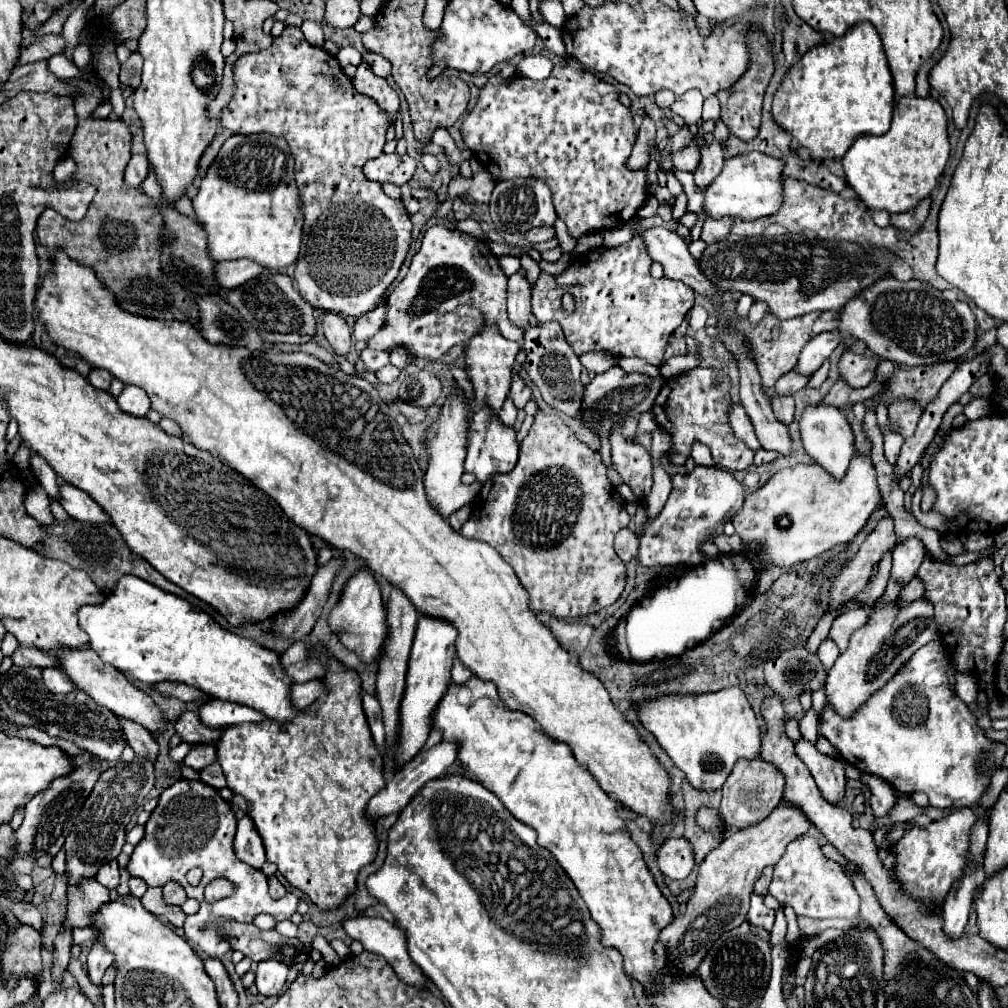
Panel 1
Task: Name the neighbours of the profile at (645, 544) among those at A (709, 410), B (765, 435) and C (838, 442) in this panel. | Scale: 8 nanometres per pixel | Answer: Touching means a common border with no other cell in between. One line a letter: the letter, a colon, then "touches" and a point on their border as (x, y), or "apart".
A: touches (724, 468)
B: apart
C: apart

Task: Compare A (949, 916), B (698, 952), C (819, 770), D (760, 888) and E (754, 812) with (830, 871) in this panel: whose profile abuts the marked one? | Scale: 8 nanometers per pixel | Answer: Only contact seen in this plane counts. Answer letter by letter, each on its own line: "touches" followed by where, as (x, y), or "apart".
A: apart
B: touches (785, 848)
C: apart
D: touches (770, 880)
E: apart

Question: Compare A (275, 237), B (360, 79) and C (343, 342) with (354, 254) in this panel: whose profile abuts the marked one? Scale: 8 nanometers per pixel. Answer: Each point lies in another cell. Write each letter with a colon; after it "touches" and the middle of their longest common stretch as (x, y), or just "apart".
A: touches (294, 179)
B: touches (372, 99)
C: touches (330, 311)

